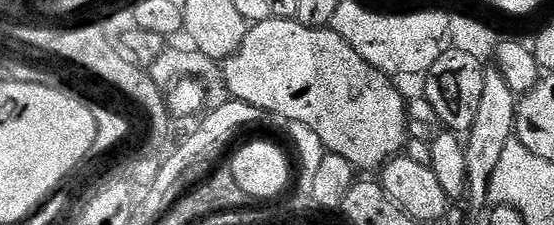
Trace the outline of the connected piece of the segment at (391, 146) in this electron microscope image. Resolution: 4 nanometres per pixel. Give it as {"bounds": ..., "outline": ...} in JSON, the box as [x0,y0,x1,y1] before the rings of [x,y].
{"bounds":[221,19,409,172],"outline":[[[266,19],[248,30],[239,52],[226,60],[221,70],[232,100],[259,106],[279,119],[287,119],[288,124],[308,126],[321,137],[330,154],[345,157],[360,172],[382,168],[404,150],[409,138],[407,104],[405,96],[395,88],[396,80],[367,64],[333,30],[306,28],[297,19]]]}

